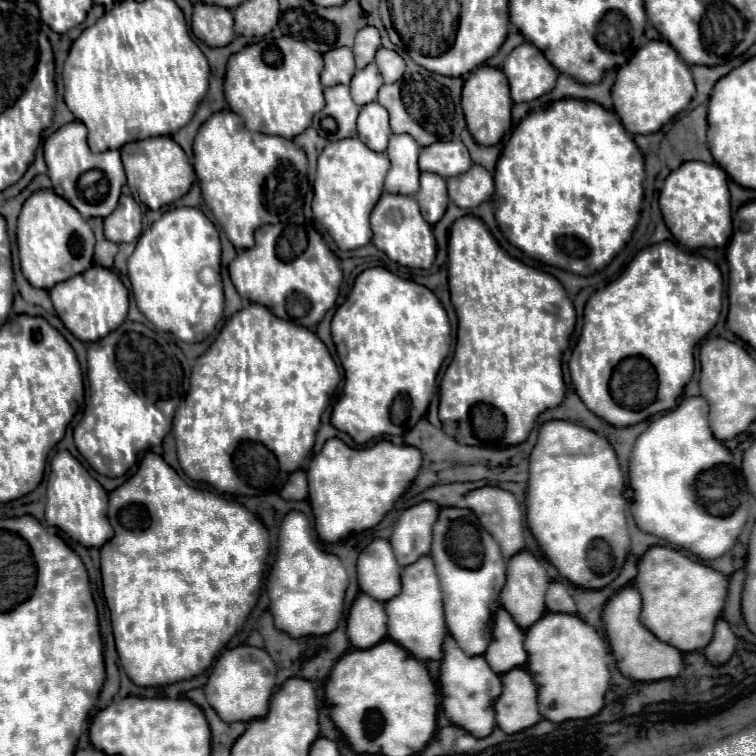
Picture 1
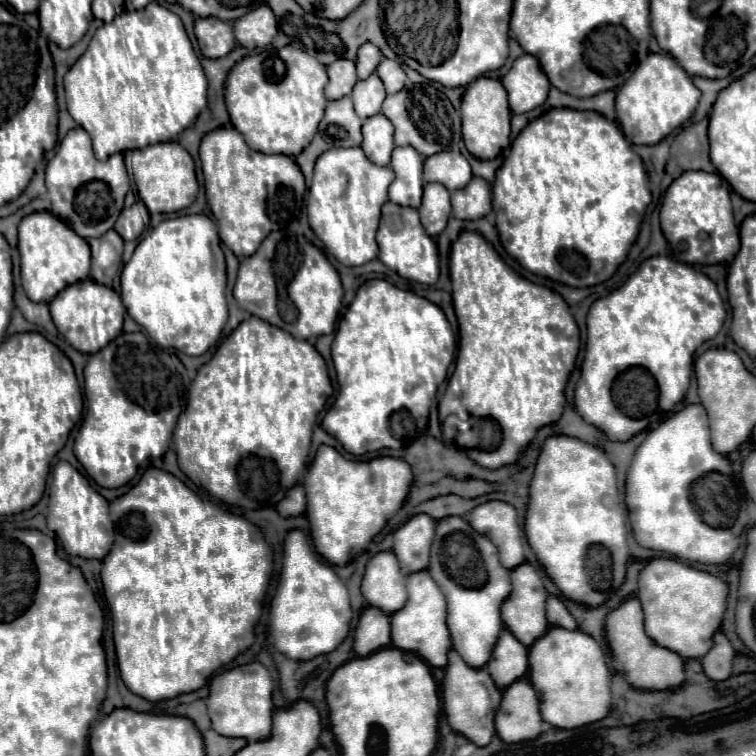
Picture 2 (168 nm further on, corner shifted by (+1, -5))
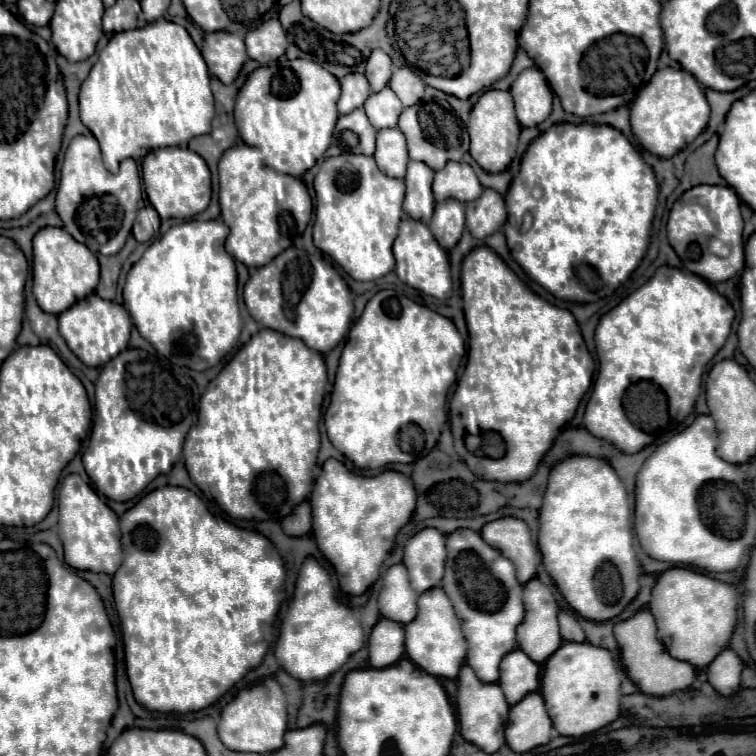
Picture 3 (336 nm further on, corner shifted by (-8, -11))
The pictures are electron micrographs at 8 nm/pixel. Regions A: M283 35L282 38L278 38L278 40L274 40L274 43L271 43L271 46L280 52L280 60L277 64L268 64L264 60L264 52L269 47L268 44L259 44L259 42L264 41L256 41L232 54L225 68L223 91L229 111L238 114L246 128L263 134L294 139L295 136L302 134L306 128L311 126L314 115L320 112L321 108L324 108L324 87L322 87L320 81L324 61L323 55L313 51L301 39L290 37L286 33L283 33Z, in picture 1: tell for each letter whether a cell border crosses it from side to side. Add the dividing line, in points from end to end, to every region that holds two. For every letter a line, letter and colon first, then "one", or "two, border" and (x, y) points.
A: one

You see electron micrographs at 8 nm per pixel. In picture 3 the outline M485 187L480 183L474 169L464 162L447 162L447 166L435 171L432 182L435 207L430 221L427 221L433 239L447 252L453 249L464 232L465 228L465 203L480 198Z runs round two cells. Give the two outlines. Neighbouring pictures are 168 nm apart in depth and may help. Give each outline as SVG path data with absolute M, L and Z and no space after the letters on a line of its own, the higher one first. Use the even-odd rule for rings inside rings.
M447 162L447 166L435 171L432 182L435 202L449 198L471 202L480 198L484 189L474 169L464 162Z
M454 198L435 202L430 221L427 221L433 239L447 252L453 249L464 232L465 203Z

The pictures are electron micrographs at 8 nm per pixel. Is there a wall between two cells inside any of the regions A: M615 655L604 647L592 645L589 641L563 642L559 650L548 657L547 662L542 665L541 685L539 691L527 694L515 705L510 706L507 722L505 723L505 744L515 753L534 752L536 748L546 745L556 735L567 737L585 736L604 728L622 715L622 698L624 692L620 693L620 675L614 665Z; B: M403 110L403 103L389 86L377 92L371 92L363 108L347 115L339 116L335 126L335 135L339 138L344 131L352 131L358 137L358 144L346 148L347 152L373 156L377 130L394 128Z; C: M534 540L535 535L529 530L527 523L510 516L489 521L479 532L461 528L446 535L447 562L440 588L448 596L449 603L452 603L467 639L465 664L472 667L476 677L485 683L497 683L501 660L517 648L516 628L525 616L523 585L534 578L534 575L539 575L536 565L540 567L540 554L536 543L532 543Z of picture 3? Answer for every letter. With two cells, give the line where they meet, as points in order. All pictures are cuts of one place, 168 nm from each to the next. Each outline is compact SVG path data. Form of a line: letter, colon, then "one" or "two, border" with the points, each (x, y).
A: two, border (538, 692), (542, 695), (554, 733)
B: two, border (363, 107), (367, 120), (377, 129)
C: two, border (479, 532), (478, 534), (489, 545), (497, 549), (512, 564), (515, 577), (522, 586)

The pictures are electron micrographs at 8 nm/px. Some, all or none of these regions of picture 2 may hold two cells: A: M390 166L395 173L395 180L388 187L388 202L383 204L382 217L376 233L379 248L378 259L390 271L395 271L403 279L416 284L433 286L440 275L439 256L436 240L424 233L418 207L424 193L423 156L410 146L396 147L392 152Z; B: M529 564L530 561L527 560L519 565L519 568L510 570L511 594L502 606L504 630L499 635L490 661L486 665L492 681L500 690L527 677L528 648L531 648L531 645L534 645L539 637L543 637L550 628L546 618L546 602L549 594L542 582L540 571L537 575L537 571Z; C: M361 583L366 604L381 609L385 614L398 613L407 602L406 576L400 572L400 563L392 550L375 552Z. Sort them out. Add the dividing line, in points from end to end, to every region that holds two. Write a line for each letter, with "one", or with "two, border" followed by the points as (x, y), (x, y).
A: two, border (389, 200), (403, 206), (417, 209)
B: two, border (504, 628), (515, 638), (527, 648)
C: one

